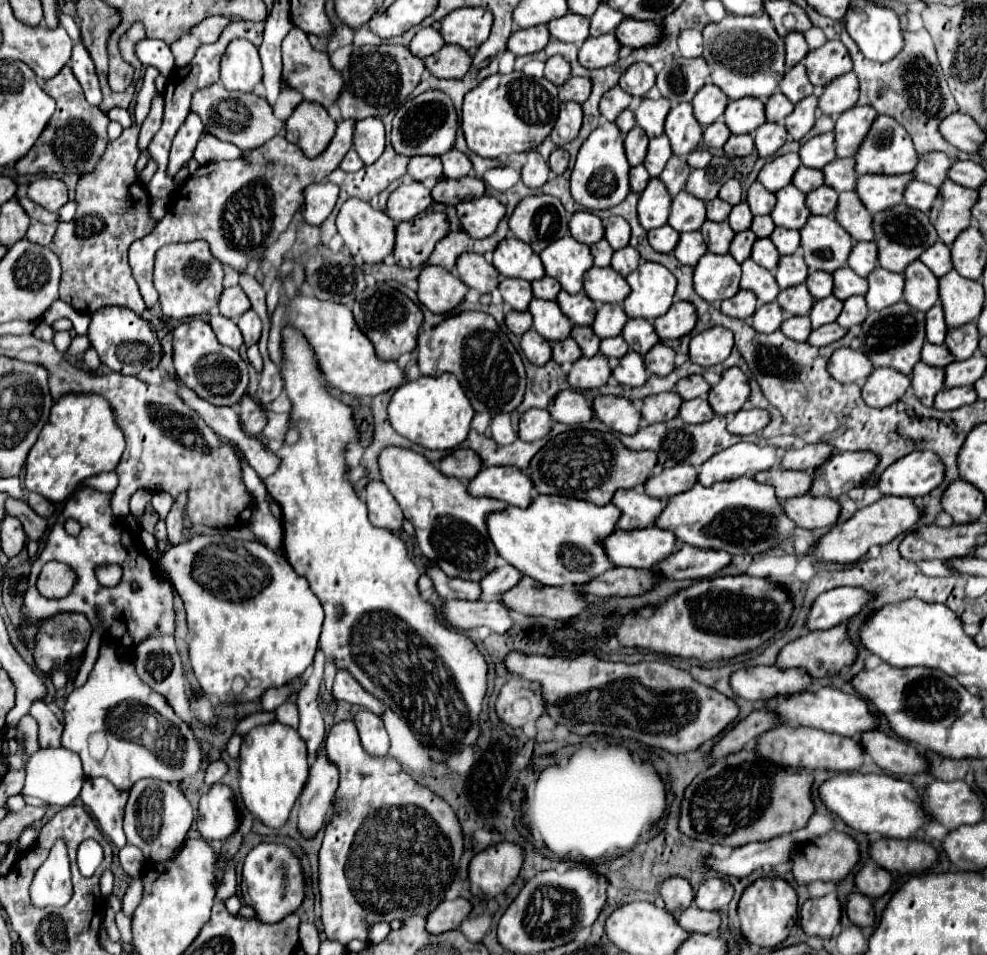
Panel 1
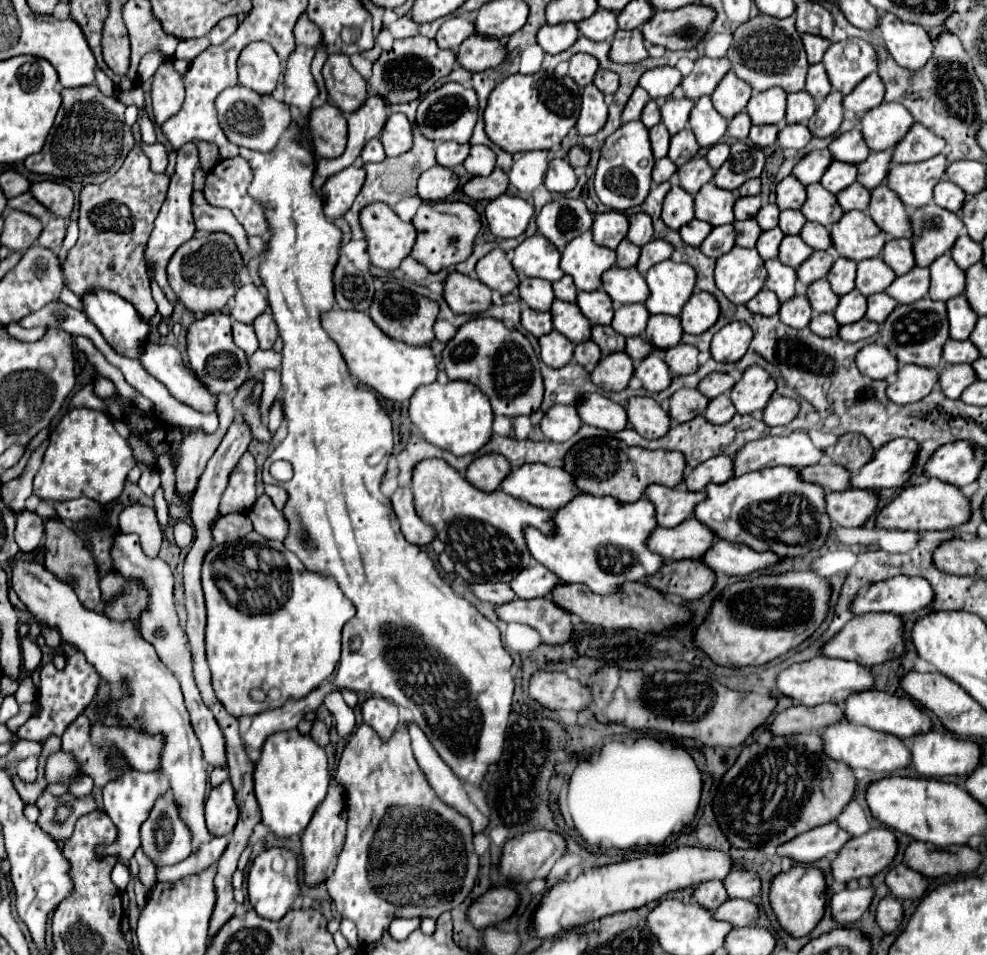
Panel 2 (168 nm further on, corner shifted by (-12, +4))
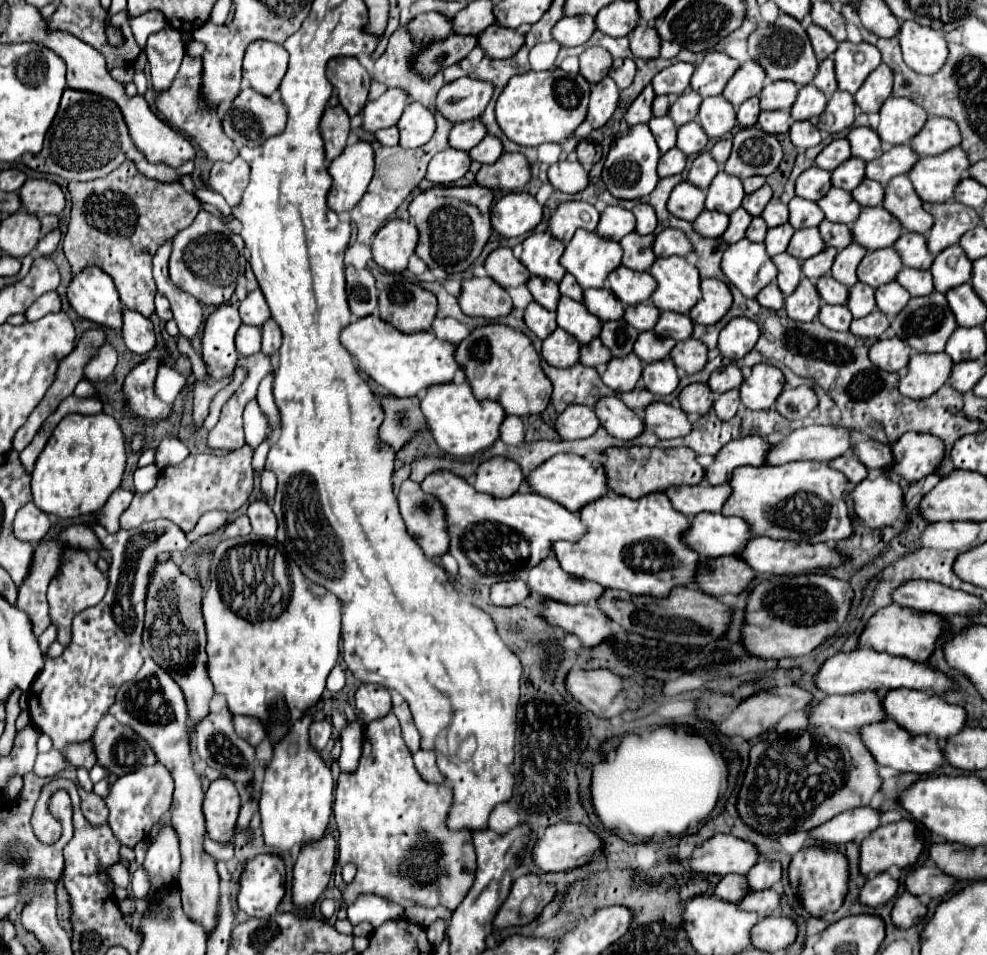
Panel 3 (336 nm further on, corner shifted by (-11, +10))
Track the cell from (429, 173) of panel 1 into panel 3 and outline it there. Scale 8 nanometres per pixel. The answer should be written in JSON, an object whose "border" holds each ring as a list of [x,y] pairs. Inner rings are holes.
{"border":[[[481,121],[459,123],[459,125],[453,125],[453,129],[449,133],[449,147],[455,147],[459,151],[469,151],[485,135],[487,135],[487,131],[485,131],[485,127],[483,127]]]}

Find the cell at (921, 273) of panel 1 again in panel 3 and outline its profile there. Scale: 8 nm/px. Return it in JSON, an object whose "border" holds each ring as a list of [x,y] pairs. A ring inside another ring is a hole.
{"border":[[[951,245],[935,257],[929,271],[933,275],[935,291],[947,293],[949,289],[971,279],[971,261],[963,255],[963,249],[959,245]]]}

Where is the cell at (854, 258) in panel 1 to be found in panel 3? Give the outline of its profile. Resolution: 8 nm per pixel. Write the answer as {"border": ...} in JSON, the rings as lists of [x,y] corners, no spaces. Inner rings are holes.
{"border":[[[903,231],[901,237],[895,241],[895,251],[899,253],[901,261],[905,267],[913,267],[913,269],[929,269],[933,263],[933,255],[927,251],[927,243],[925,243],[925,235],[919,233],[909,233]]]}

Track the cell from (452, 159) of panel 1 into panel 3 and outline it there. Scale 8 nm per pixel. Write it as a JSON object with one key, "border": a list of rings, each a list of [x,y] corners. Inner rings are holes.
{"border":[[[487,135],[487,139],[483,139],[479,145],[475,145],[471,151],[469,151],[469,157],[473,161],[479,161],[483,165],[491,165],[499,159],[499,155],[503,153],[503,147],[501,147],[501,141],[497,137],[491,137]]]}

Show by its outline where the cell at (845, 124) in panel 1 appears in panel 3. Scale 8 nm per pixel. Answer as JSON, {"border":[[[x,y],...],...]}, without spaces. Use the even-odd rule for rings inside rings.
{"border":[[[889,97],[879,109],[881,121],[877,135],[887,145],[909,143],[927,121],[927,113],[915,105],[911,99]]]}

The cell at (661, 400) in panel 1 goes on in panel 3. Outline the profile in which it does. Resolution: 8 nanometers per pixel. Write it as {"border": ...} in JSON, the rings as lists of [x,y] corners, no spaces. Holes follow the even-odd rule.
{"border":[[[691,383],[679,393],[681,409],[687,411],[687,415],[703,415],[711,409],[715,401],[715,395],[705,383]]]}

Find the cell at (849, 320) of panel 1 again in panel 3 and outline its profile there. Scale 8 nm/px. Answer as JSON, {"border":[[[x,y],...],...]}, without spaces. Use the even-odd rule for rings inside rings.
{"border":[[[895,281],[883,285],[875,291],[877,309],[883,311],[887,317],[895,317],[907,305],[907,299],[911,299],[911,295],[907,295],[907,291],[903,287],[899,287],[899,283],[895,283]]]}

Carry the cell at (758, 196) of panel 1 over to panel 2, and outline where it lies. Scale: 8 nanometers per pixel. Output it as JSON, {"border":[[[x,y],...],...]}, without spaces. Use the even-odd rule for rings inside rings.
{"border":[[[792,175],[776,185],[776,199],[780,209],[800,209],[804,197],[806,197],[806,187]]]}

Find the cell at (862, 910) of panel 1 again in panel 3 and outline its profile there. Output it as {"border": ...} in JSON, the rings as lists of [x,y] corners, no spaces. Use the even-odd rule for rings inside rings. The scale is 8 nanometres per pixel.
{"border":[[[909,891],[901,893],[891,909],[891,921],[897,929],[909,929],[913,927],[921,917],[925,917],[927,907]]]}

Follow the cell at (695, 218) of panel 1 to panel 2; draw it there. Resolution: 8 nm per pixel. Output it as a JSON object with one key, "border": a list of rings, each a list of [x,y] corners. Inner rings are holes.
{"border":[[[706,183],[694,197],[694,203],[696,203],[696,219],[708,221],[714,227],[734,221],[732,205],[736,203],[736,195],[732,191],[720,189],[714,183]]]}

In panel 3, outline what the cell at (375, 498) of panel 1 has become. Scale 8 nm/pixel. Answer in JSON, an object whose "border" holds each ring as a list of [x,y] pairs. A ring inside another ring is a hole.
{"border":[[[407,479],[399,487],[399,509],[407,531],[429,557],[439,557],[449,549],[445,515],[439,501],[423,493],[419,483]]]}

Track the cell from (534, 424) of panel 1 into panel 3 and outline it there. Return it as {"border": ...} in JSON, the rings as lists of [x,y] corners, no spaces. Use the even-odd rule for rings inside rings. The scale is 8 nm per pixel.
{"border":[[[571,405],[563,413],[559,413],[555,421],[555,431],[561,439],[585,439],[595,433],[599,427],[599,419],[591,407]]]}

